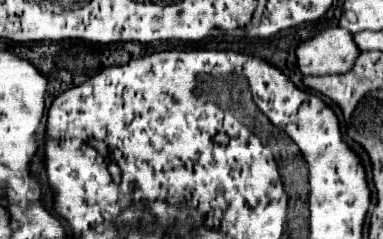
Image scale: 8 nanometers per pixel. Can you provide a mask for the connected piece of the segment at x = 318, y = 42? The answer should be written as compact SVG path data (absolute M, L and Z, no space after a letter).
M326 28L314 38L298 44L296 62L302 74L326 76L344 74L354 66L360 50L356 48L352 34L344 28Z

